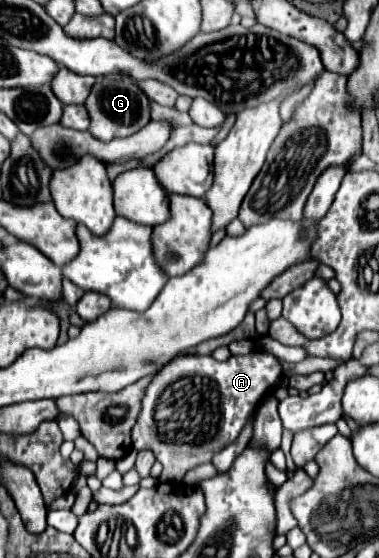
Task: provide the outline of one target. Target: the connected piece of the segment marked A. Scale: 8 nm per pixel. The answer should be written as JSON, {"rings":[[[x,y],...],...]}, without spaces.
{"rings":[[[255,350],[245,356],[231,356],[225,362],[203,354],[177,356],[153,376],[151,384],[145,390],[145,396],[141,400],[141,414],[131,432],[133,448],[153,450],[155,458],[163,464],[163,472],[159,476],[161,482],[181,482],[189,470],[211,462],[217,452],[237,440],[237,436],[245,428],[245,422],[249,422],[253,410],[259,406],[261,398],[271,394],[271,388],[275,390],[283,376],[285,374],[281,362],[267,350]]]}

